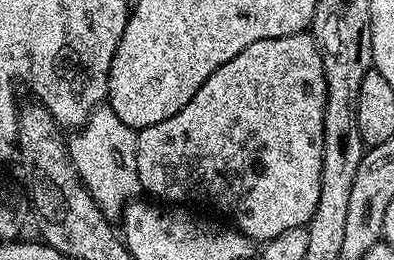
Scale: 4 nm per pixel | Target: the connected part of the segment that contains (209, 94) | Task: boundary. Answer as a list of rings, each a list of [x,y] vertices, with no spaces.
[[[303,33],[301,35],[289,35],[288,37],[276,37],[275,39],[265,39],[256,41],[248,45],[232,61],[220,65],[200,89],[196,89],[196,97],[180,109],[180,113],[172,113],[168,121],[160,121],[156,125],[148,125],[137,132],[138,140],[134,156],[136,157],[136,169],[138,170],[138,185],[143,192],[147,191],[150,196],[158,201],[165,201],[170,205],[182,205],[189,195],[203,195],[206,199],[211,199],[230,220],[233,226],[251,241],[265,241],[272,237],[280,237],[288,229],[305,227],[309,223],[312,213],[316,209],[316,201],[320,201],[320,173],[322,172],[322,146],[324,145],[324,105],[326,104],[326,82],[324,81],[324,65],[322,55],[318,51],[318,46],[313,34]]]

